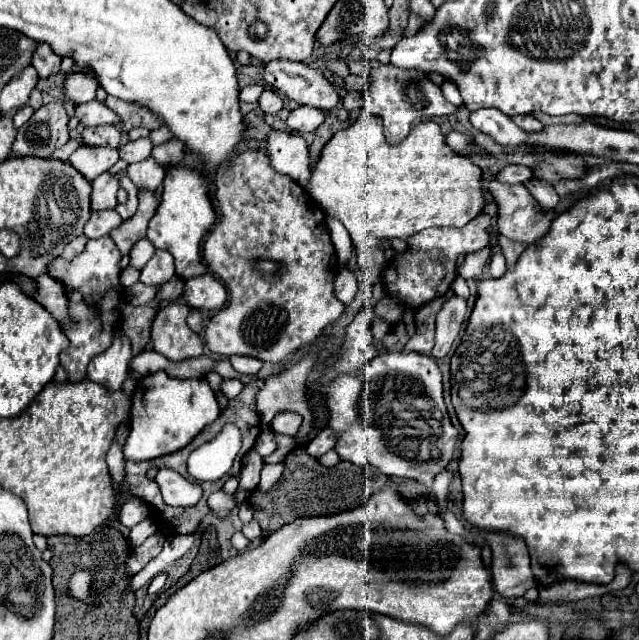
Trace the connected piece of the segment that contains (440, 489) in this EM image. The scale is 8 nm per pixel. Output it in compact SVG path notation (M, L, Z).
M443 469L441 473L437 473L437 477L433 481L433 489L435 489L435 495L437 495L437 505L441 509L447 509L447 493L449 493L451 479L453 479L453 473Z

